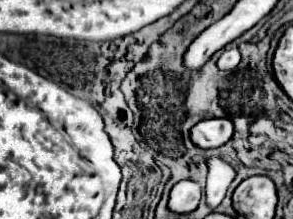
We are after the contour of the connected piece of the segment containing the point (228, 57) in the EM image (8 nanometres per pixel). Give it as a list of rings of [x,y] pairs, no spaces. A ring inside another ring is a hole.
[[[229,48],[229,50],[223,50],[223,54],[221,54],[217,66],[219,66],[221,70],[233,70],[239,62],[241,62],[239,50],[237,50],[237,48]]]

